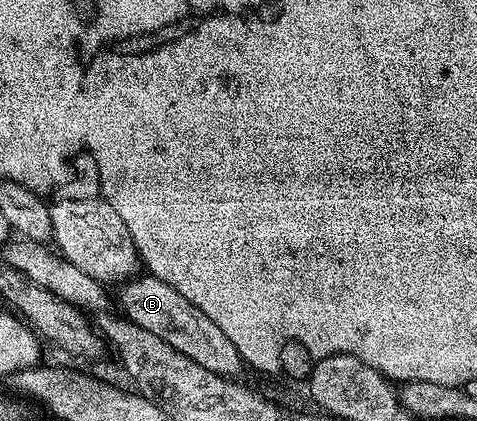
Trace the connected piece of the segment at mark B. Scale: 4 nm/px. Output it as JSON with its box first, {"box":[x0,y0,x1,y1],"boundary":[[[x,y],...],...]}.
{"box":[120,274,244,378],"boundary":[[[149,274],[129,279],[120,289],[121,313],[132,323],[161,337],[175,351],[182,352],[207,371],[231,378],[239,375],[237,373],[243,368],[244,361],[235,348],[232,337],[223,335],[222,328],[210,320],[200,308],[195,308],[177,289]]]}

